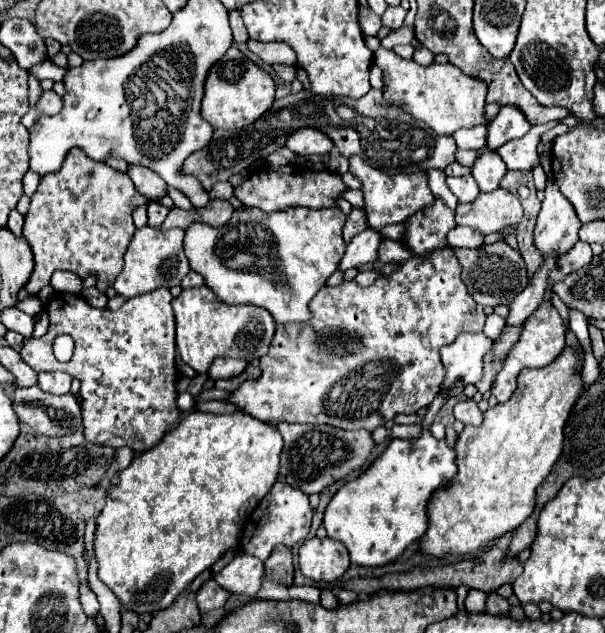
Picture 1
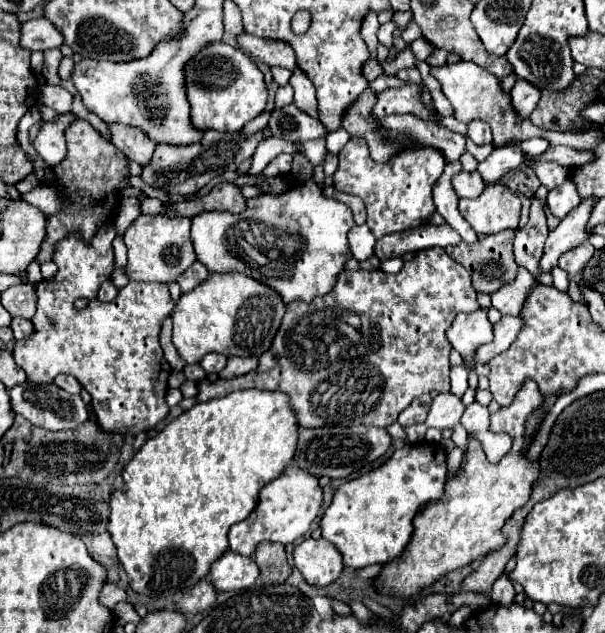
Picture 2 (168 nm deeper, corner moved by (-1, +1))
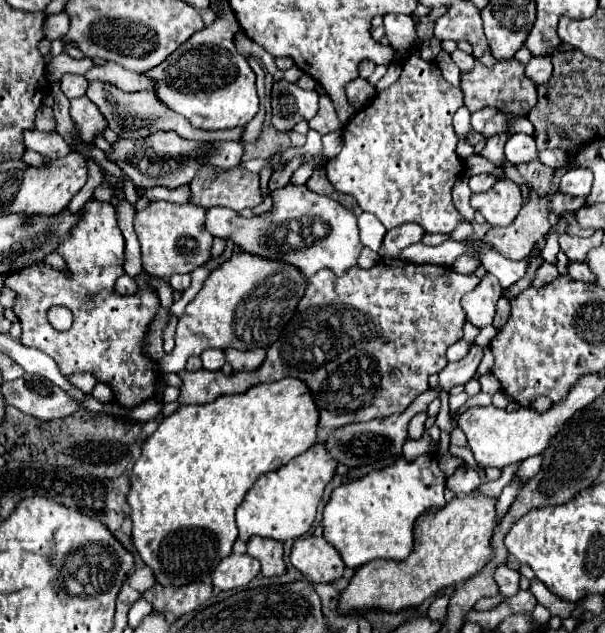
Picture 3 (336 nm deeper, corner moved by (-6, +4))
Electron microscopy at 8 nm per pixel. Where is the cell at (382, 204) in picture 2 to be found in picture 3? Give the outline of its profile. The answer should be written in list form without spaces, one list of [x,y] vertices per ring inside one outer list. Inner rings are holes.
[[[413,52],[401,68],[403,72],[399,80],[387,90],[377,92],[369,106],[359,110],[345,124],[343,150],[335,160],[331,158],[325,162],[325,172],[335,190],[355,196],[359,206],[365,212],[375,214],[387,230],[407,222],[417,222],[427,232],[449,234],[461,220],[451,202],[451,188],[463,170],[463,162],[455,152],[459,138],[453,130],[453,114],[463,106],[463,92],[441,76],[435,62],[421,60],[419,52]]]

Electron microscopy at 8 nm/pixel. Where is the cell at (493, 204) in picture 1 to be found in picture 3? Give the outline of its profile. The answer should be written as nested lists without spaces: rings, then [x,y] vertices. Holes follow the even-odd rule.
[[[501,178],[493,184],[491,190],[473,194],[471,206],[475,212],[483,214],[491,226],[509,226],[523,206],[521,188],[515,182]]]

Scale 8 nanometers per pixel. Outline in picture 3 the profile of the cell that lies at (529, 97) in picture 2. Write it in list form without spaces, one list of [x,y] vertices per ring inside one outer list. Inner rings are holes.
[[[531,58],[531,62],[527,64],[527,68],[525,68],[525,76],[535,84],[535,86],[543,86],[543,84],[547,84],[549,82],[549,78],[551,78],[551,70],[553,70],[553,66],[551,66],[551,58]]]

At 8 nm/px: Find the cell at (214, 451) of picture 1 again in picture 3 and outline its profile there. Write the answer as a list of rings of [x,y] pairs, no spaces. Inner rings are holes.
[[[283,378],[279,382],[271,382],[271,384],[257,384],[251,386],[247,392],[243,394],[231,394],[231,396],[219,396],[219,400],[209,402],[209,404],[191,404],[191,406],[179,406],[171,416],[163,418],[163,422],[159,424],[159,428],[155,430],[153,436],[149,436],[143,444],[143,454],[141,458],[135,462],[133,470],[131,470],[131,492],[127,496],[127,502],[131,506],[131,522],[133,522],[133,546],[137,548],[141,560],[153,570],[155,580],[161,586],[185,586],[191,582],[203,582],[207,578],[211,578],[211,572],[217,568],[217,558],[223,560],[225,556],[231,554],[233,542],[237,540],[237,528],[235,528],[235,510],[241,506],[241,502],[245,500],[247,492],[253,488],[253,484],[257,482],[257,478],[265,472],[277,470],[283,464],[287,464],[289,460],[293,460],[295,456],[303,454],[307,448],[311,448],[317,442],[317,408],[315,402],[311,400],[311,392],[309,388],[295,378]]]

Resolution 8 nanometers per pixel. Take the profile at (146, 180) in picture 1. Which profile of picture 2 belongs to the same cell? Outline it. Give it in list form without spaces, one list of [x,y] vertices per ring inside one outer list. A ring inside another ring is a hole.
[[[108,125],[110,141],[130,159],[136,163],[148,163],[152,159],[156,143],[138,127],[122,127],[122,125]]]

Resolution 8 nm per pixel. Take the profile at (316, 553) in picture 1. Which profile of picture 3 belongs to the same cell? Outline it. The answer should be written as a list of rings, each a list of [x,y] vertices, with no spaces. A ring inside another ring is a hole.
[[[319,536],[299,538],[291,550],[291,564],[303,572],[313,584],[333,582],[343,576],[345,562],[339,552]]]

